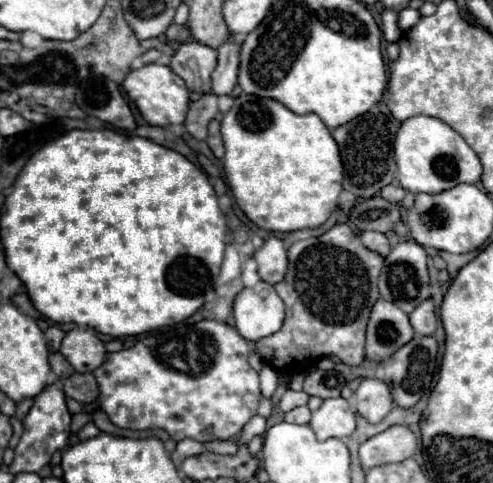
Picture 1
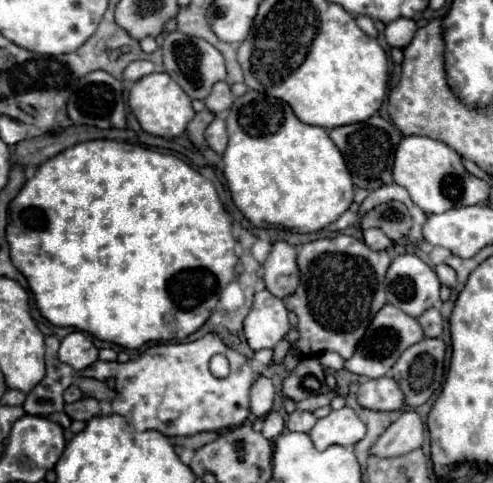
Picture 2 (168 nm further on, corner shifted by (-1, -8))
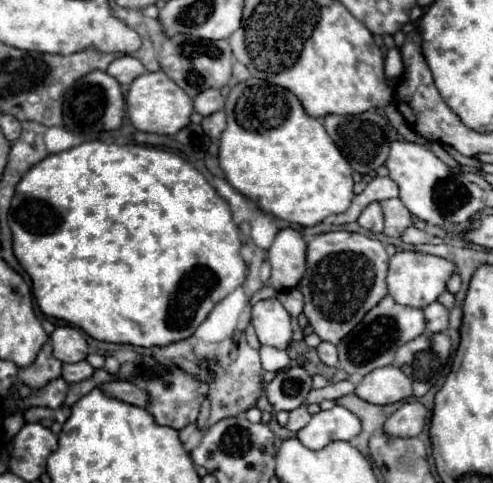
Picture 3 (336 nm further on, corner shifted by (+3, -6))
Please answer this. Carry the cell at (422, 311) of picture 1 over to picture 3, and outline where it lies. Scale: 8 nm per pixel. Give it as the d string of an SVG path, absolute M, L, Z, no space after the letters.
M432 302L424 308L428 332L444 332L448 326L448 310L440 302Z

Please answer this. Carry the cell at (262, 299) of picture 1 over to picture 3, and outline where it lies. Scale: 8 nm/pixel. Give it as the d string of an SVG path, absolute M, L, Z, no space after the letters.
M276 298L260 300L252 306L252 326L258 334L260 344L286 348L292 340L290 314Z

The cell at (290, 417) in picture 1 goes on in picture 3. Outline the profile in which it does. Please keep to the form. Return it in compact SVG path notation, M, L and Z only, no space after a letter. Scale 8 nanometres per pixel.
M300 406L300 408L296 408L296 410L290 412L290 420L288 420L286 428L292 430L292 432L298 432L298 430L304 428L308 422L310 422L310 414L308 414L306 406Z

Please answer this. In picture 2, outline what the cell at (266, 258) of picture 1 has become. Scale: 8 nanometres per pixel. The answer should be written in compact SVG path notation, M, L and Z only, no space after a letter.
M274 242L270 256L262 264L266 288L280 300L292 296L300 284L296 248L288 242Z

